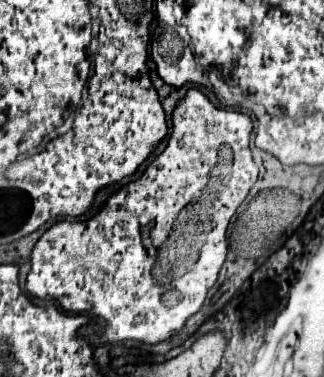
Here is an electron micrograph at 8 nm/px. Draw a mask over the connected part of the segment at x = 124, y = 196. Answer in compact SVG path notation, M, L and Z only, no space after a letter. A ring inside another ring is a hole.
M192 88L176 108L172 124L174 128L166 150L154 158L140 180L112 194L96 216L84 222L54 224L32 250L32 270L26 280L28 294L54 300L68 312L92 312L106 322L104 338L108 342L140 340L158 344L178 332L202 308L226 260L226 230L230 218L258 180L258 166L248 146L254 128L250 116L234 110L218 110L200 90ZM148 224L154 224L150 230L156 248L154 254L148 254L142 244L142 228Z

